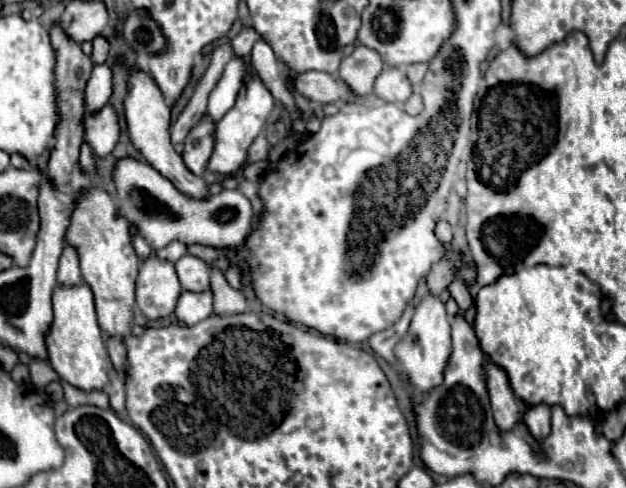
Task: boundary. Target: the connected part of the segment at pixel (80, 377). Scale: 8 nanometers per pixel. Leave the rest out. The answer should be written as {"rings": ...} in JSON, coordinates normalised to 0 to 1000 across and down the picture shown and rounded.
{"rings":[[[137,582],[125,590],[105,590],[93,586],[86,594],[86,660],[80,672],[80,684],[73,689],[73,709],[80,721],[80,750],[96,770],[96,779],[109,783],[118,795],[128,799],[166,799],[173,787],[173,754],[176,734],[173,717],[163,697],[163,680],[153,656],[150,635],[150,607]]]}

